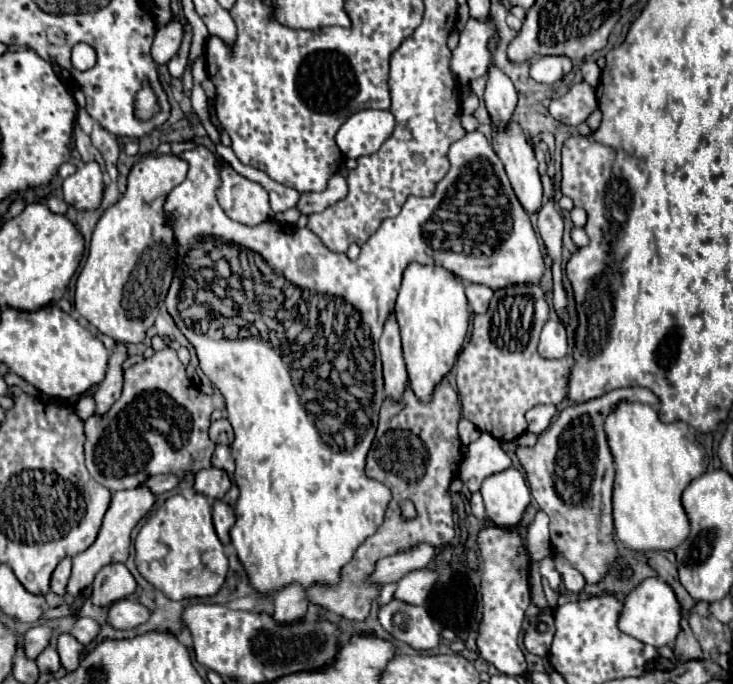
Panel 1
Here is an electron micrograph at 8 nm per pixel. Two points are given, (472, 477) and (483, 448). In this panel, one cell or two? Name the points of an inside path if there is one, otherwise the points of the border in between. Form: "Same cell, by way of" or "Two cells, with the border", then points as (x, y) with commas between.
Same cell, by way of (483, 464)

